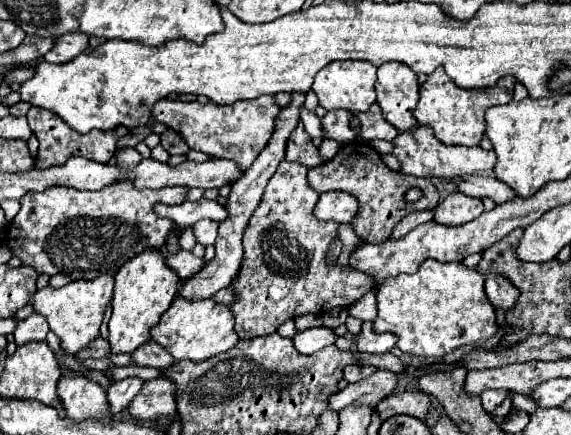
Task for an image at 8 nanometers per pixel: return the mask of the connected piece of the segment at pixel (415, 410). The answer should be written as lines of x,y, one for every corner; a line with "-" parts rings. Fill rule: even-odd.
404,391
404,393
394,393
382,399
376,405
376,411
380,413
380,419
388,419
398,413
424,419
430,407
432,407
432,395
422,391

